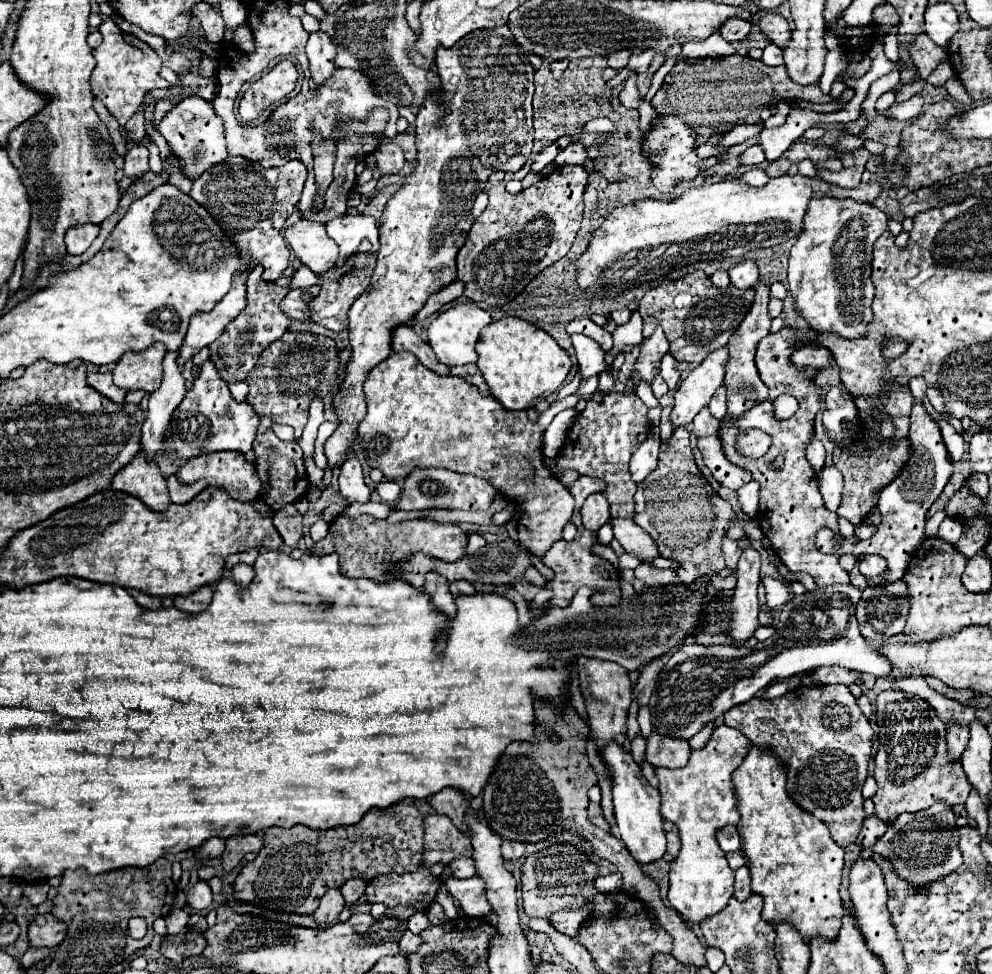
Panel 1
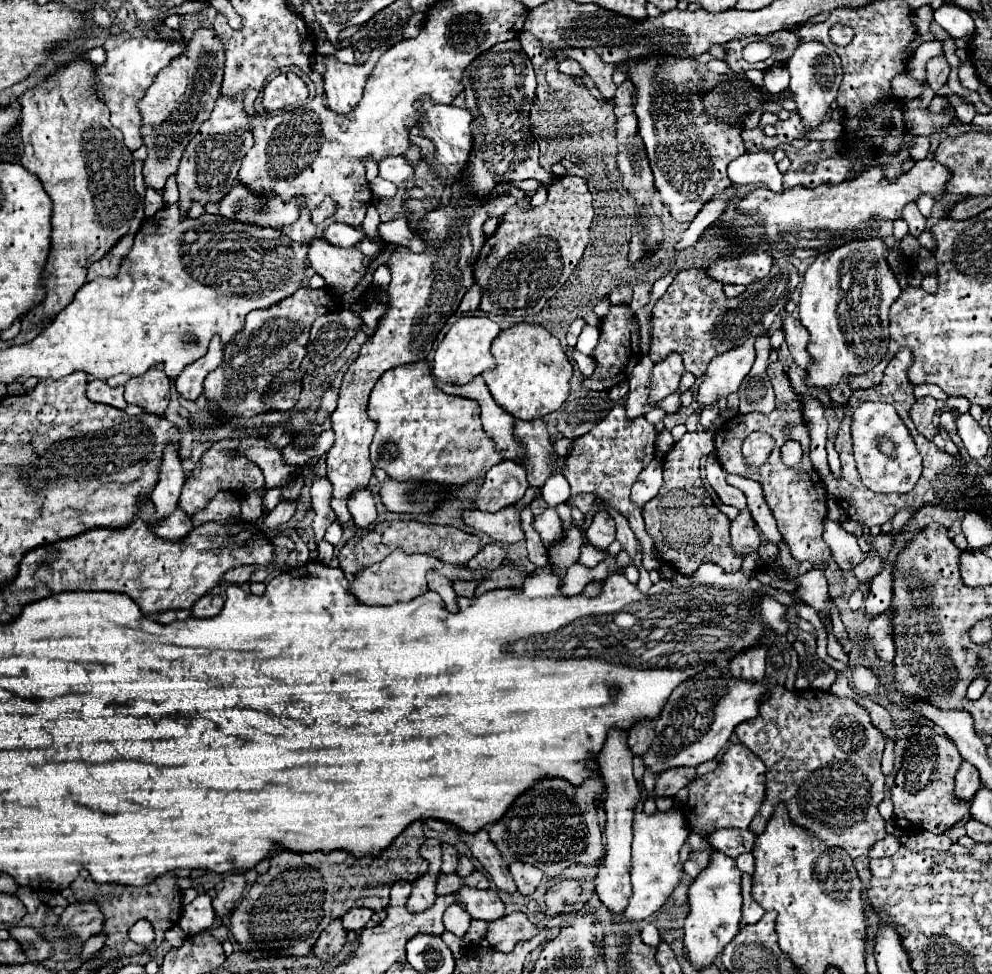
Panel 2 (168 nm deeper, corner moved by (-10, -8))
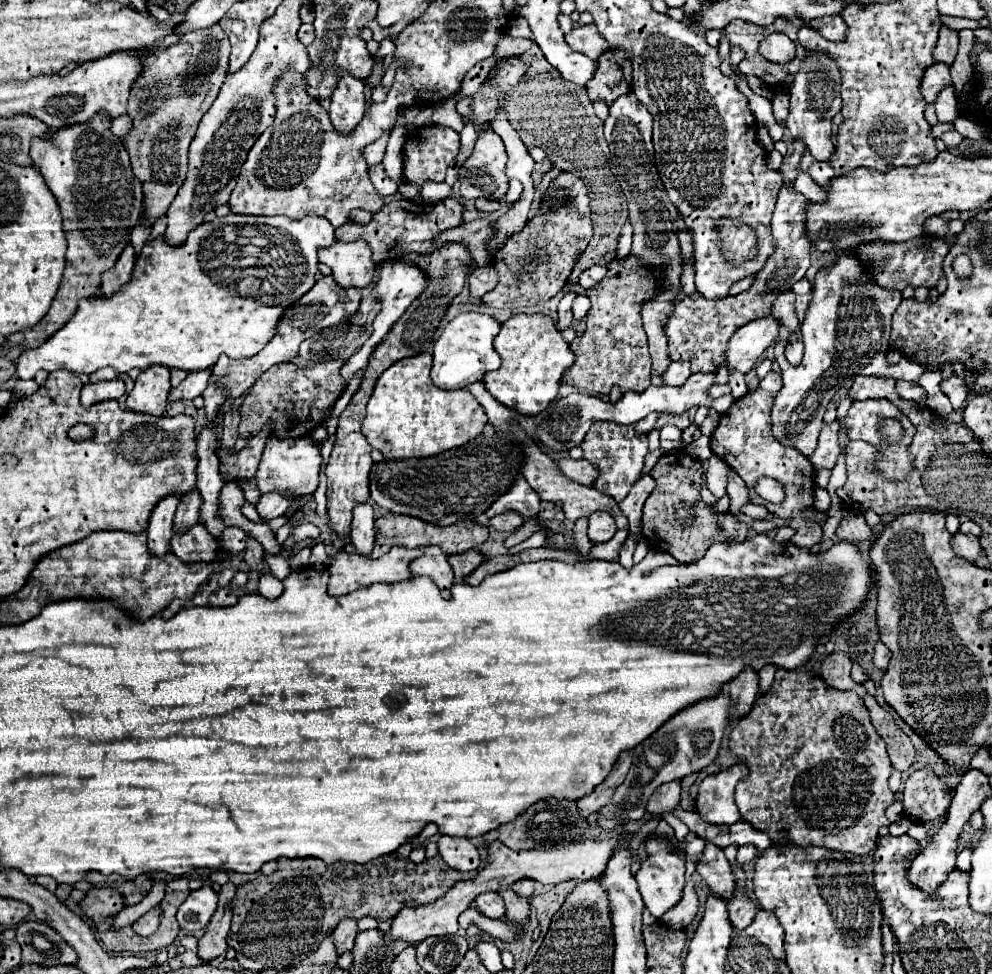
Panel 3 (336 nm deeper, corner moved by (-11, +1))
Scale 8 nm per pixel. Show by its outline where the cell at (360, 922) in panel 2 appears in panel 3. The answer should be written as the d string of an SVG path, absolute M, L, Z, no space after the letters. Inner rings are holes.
M353 918L341 920L341 924L333 930L333 940L335 940L335 948L337 948L339 956L353 950L355 936L357 936L357 920L353 920Z

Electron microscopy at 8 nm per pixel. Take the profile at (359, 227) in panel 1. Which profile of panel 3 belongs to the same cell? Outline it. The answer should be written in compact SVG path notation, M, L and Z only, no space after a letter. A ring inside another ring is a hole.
M227 214L225 218L197 226L179 248L163 244L163 238L147 242L137 258L131 282L113 298L97 296L95 300L81 300L75 316L59 332L39 348L25 350L17 358L17 376L31 380L37 370L93 374L105 366L129 372L131 368L145 370L153 364L193 372L213 366L221 354L233 360L251 358L275 336L285 310L317 282L317 250L335 242L333 232L331 222L315 214L307 214L301 220Z

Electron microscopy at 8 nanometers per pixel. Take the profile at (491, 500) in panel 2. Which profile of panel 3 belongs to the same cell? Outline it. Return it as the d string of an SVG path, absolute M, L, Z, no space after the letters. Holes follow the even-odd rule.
M519 476L513 488L489 508L489 518L505 514L505 512L519 512L523 518L535 518L539 512L539 502L541 502L539 496L533 492L527 480Z

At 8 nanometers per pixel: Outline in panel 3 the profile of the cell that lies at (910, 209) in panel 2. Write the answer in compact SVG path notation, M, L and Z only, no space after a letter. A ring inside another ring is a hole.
M933 216L933 218L927 220L927 228L925 228L927 234L933 234L933 236L945 236L947 230L949 230L949 220L947 220L947 218Z

